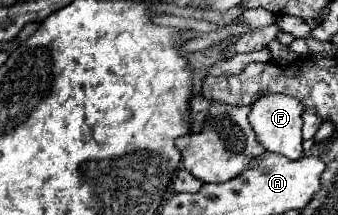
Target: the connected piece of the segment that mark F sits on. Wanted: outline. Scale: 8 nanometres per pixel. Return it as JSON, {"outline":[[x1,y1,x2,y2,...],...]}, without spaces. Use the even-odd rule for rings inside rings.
{"outline":[[263,96,259,98,249,114,249,122,257,134,257,142,275,154,281,154,289,160,297,160,303,152,301,148,301,128,303,128,303,104,291,96]]}

